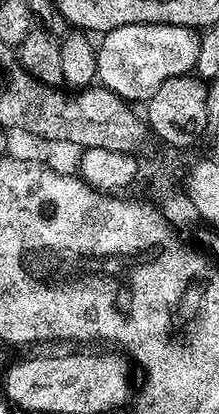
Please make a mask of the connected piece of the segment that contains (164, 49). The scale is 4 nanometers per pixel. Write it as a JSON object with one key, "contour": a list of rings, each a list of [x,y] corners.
{"contour":[[[132,25],[110,30],[99,41],[95,80],[126,102],[147,103],[166,79],[182,77],[195,70],[200,33],[186,26]]]}

